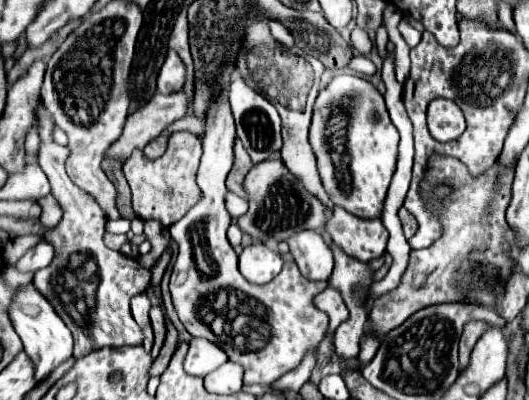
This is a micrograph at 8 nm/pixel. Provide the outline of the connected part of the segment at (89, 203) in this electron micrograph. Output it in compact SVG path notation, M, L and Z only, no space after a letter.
M43 103L35 109L37 131L41 139L39 147L39 167L47 175L51 183L51 193L63 207L63 217L57 227L49 229L43 239L49 241L55 249L55 257L49 267L35 273L33 283L35 287L47 297L47 301L55 307L57 315L67 323L75 339L75 357L87 355L87 351L111 345L141 345L143 331L131 317L129 301L131 297L145 293L151 281L151 273L139 265L137 259L125 257L119 251L105 247L103 233L105 233L105 215L97 201L85 191L79 191L71 179L65 175L65 159L69 149L53 141L55 123L47 115Z

